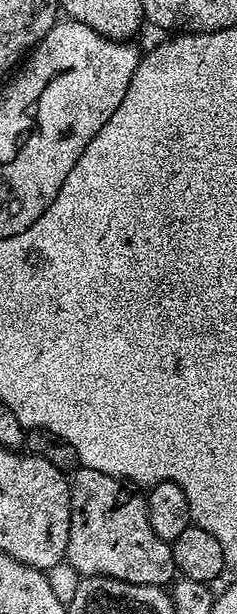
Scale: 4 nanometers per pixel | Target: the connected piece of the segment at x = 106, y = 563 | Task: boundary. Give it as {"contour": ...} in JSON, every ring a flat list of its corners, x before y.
{"contour":[[85,468,79,471,70,482,66,561,82,578,115,578,128,584,169,587,176,578,174,552,171,543,152,532,145,497,121,478]]}

